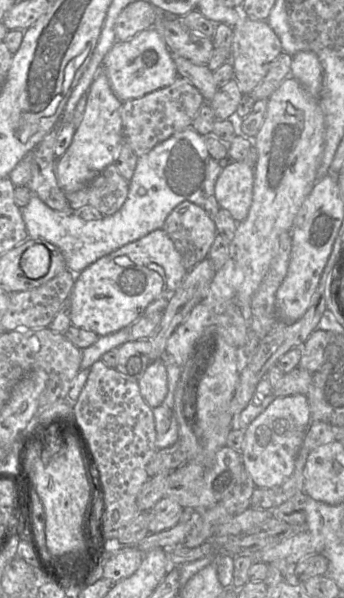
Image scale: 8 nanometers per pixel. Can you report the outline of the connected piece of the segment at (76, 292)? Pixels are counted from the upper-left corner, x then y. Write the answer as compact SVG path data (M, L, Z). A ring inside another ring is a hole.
M163 229L154 230L99 258L76 274L70 294L71 325L98 336L130 327L151 302L158 298L170 300L187 272L167 233Z

